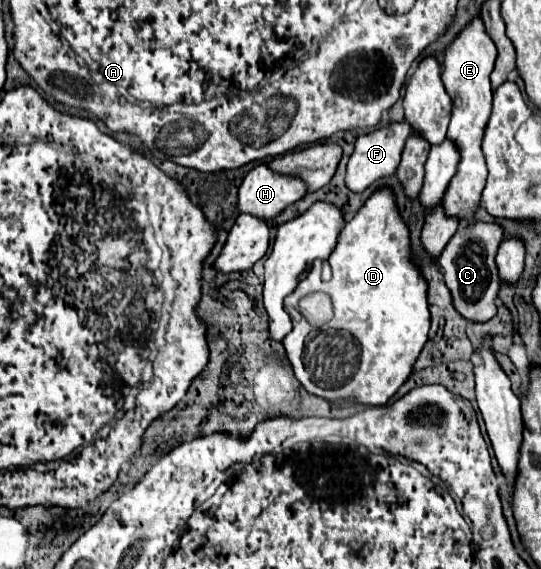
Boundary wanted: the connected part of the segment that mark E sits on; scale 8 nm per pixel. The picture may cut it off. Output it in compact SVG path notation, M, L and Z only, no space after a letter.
M474 16L444 50L442 82L446 84L446 92L450 94L452 106L454 106L450 126L448 126L448 138L456 142L462 154L458 172L450 180L448 190L444 194L444 210L446 214L458 216L464 222L468 220L468 214L476 210L480 202L480 194L486 184L486 176L488 176L480 144L482 144L484 126L488 122L490 106L492 106L490 72L494 68L494 60L496 60L496 48L490 36L486 36L486 26L482 24L480 16Z

